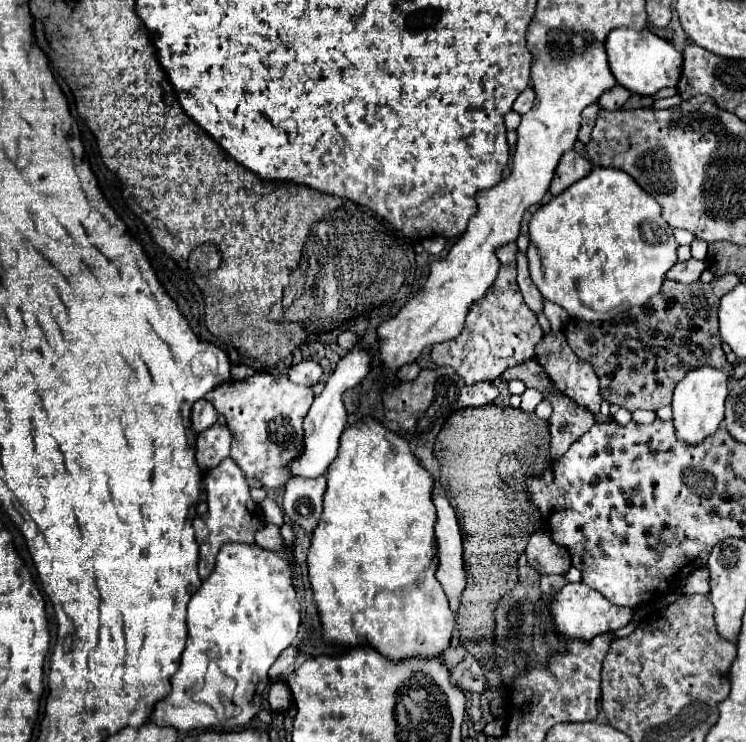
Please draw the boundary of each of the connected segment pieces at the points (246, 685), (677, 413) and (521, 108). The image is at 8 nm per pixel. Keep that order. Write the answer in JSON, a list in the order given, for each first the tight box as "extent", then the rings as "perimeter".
[{"extent":[188,546,300,724],"perimeter":[[[224,546],[214,574],[188,602],[190,640],[236,682],[230,700],[240,708],[240,716],[234,724],[248,724],[260,710],[268,670],[298,634],[300,604],[290,584],[288,556],[266,552],[260,546]]]},{"extent":[672,366,728,442],"perimeter":[[[702,366],[690,370],[674,388],[672,412],[674,412],[674,426],[678,438],[684,442],[702,442],[706,436],[714,434],[720,422],[724,420],[724,400],[728,396],[728,376],[722,370],[712,366]]]},{"extent":[512,88,534,116],"perimeter":[[[526,88],[526,90],[516,98],[512,110],[518,112],[520,116],[524,116],[524,114],[532,108],[532,102],[534,102],[534,90],[532,90],[532,88]]]}]

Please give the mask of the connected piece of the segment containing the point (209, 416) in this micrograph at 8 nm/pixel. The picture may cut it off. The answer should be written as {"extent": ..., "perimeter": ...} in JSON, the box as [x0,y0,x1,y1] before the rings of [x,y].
{"extent":[192,398,218,432],"perimeter":[[[202,398],[192,406],[192,426],[196,432],[210,428],[212,424],[216,424],[216,420],[218,420],[218,414],[208,400]]]}

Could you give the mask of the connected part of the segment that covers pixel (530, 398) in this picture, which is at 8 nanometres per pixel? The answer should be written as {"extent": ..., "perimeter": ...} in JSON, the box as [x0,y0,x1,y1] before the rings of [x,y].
{"extent":[522,388,544,412],"perimeter":[[[528,388],[524,394],[522,394],[522,410],[526,410],[526,412],[534,412],[534,408],[540,404],[544,400],[544,396],[538,392],[538,390],[534,390],[534,388]]]}

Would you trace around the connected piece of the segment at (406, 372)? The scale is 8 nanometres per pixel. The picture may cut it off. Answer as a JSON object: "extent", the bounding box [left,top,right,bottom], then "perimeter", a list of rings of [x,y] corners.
{"extent":[398,362,420,382],"perimeter":[[[416,362],[414,364],[406,364],[406,366],[398,368],[398,380],[410,382],[410,380],[414,380],[418,376],[418,372],[420,372],[420,366]]]}

